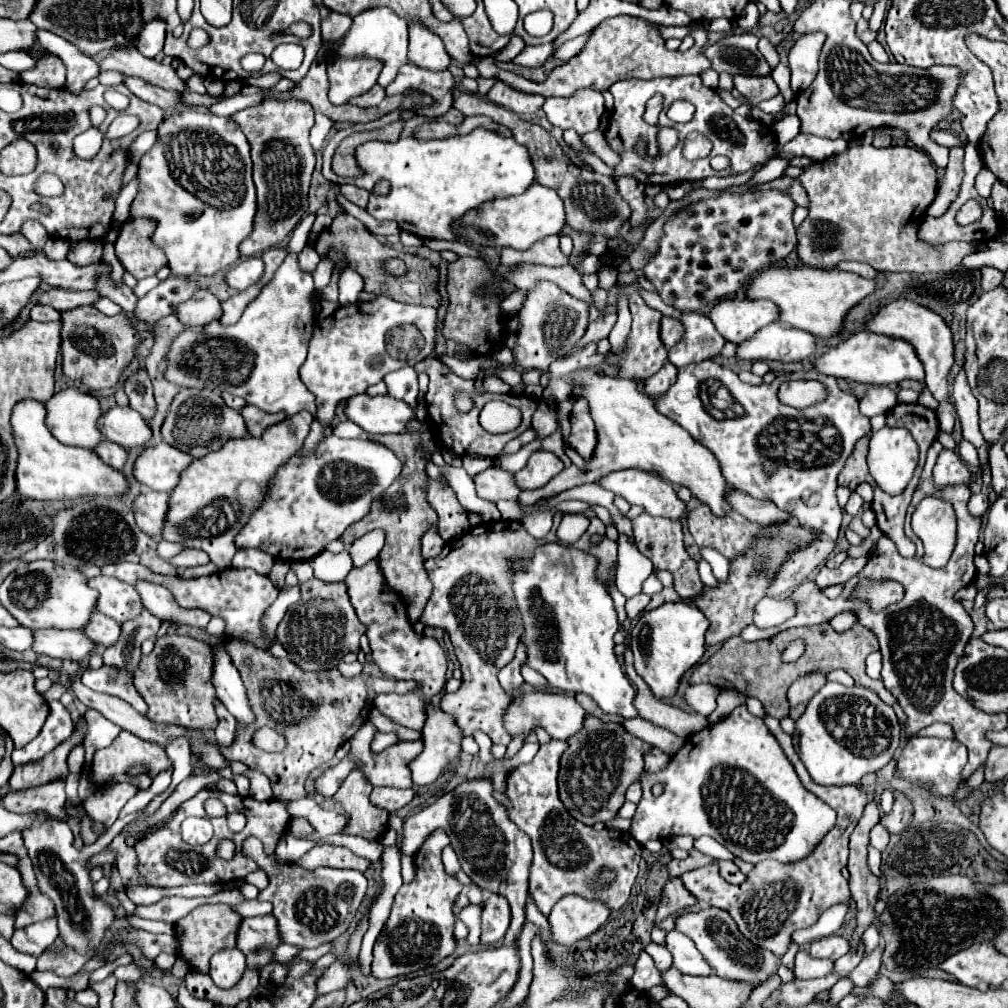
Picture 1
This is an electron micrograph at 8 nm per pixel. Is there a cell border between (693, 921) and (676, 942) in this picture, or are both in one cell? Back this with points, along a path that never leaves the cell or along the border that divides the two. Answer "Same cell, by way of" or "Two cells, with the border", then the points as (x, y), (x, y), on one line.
Two cells, with the border (676, 929), (691, 939), (699, 953), (703, 955), (705, 961), (711, 966), (713, 973)

